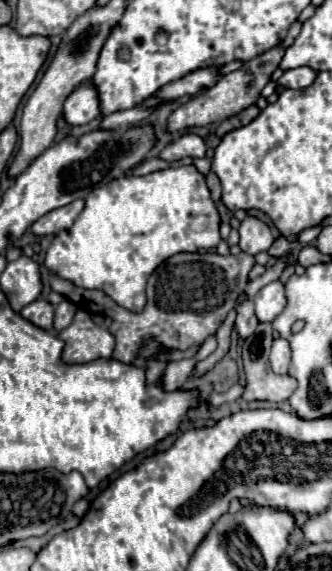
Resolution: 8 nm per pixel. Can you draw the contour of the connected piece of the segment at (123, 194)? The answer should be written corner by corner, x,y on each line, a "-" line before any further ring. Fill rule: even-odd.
194,166
166,168
146,176
120,176
108,186
96,188
86,196
84,210
74,224
58,232
46,252
44,266
56,276
78,284
80,288
104,290
116,304
126,310
138,312
146,304
144,288
148,276
170,256
178,252
198,252
216,248
220,242
218,234
220,216
216,204
210,198
204,176

